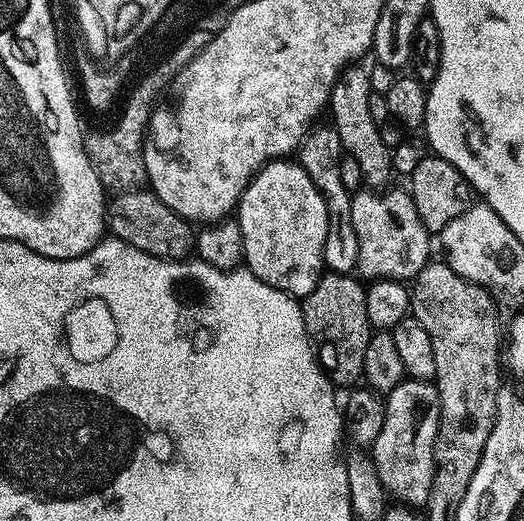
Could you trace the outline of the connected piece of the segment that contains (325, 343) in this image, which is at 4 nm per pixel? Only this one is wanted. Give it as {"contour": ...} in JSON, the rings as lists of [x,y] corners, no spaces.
{"contour":[[[325,271],[314,290],[302,300],[307,339],[314,345],[314,356],[320,361],[321,369],[336,386],[352,384],[363,377],[366,342],[370,342],[374,331],[366,318],[365,285],[359,282],[352,274]]]}

